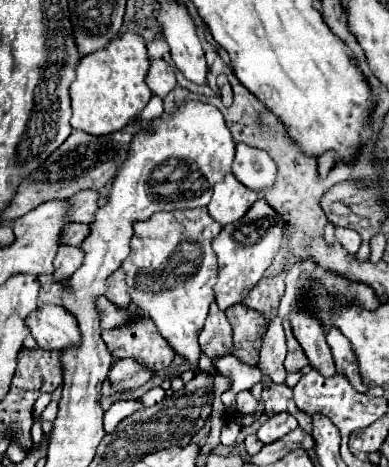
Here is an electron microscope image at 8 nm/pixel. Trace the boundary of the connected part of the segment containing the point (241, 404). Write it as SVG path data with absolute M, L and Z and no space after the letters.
M242 391L238 393L238 413L242 415L252 415L258 407L258 401L250 395L250 391Z

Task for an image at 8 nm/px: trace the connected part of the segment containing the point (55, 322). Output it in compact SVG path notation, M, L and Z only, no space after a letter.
M44 305L26 319L26 325L42 349L62 351L80 345L80 327L76 325L76 317L72 317L64 307Z

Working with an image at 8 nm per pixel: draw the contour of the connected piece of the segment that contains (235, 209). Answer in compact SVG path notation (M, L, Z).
M230 173L222 183L214 185L214 193L208 203L208 213L220 225L228 225L238 221L256 199L258 193L240 185L240 181L236 181L236 177Z

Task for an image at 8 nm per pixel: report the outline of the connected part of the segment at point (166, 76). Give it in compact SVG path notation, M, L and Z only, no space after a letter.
M154 59L152 61L152 65L148 69L148 75L146 75L146 83L148 83L150 91L158 97L166 97L178 85L174 69L164 59Z

